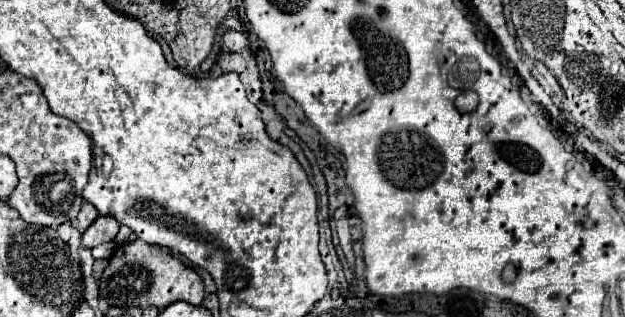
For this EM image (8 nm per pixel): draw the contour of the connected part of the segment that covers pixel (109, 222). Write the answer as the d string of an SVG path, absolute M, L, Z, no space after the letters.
M97 216L97 220L83 232L81 244L85 248L93 248L97 244L113 242L117 230L119 230L119 222L113 216Z

